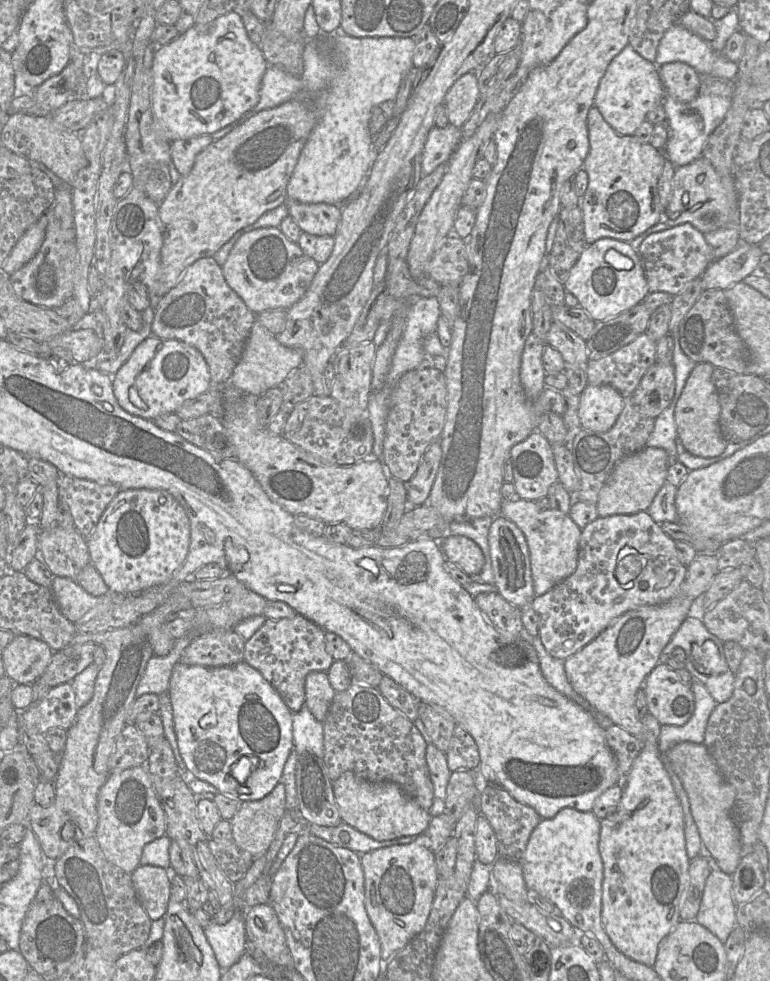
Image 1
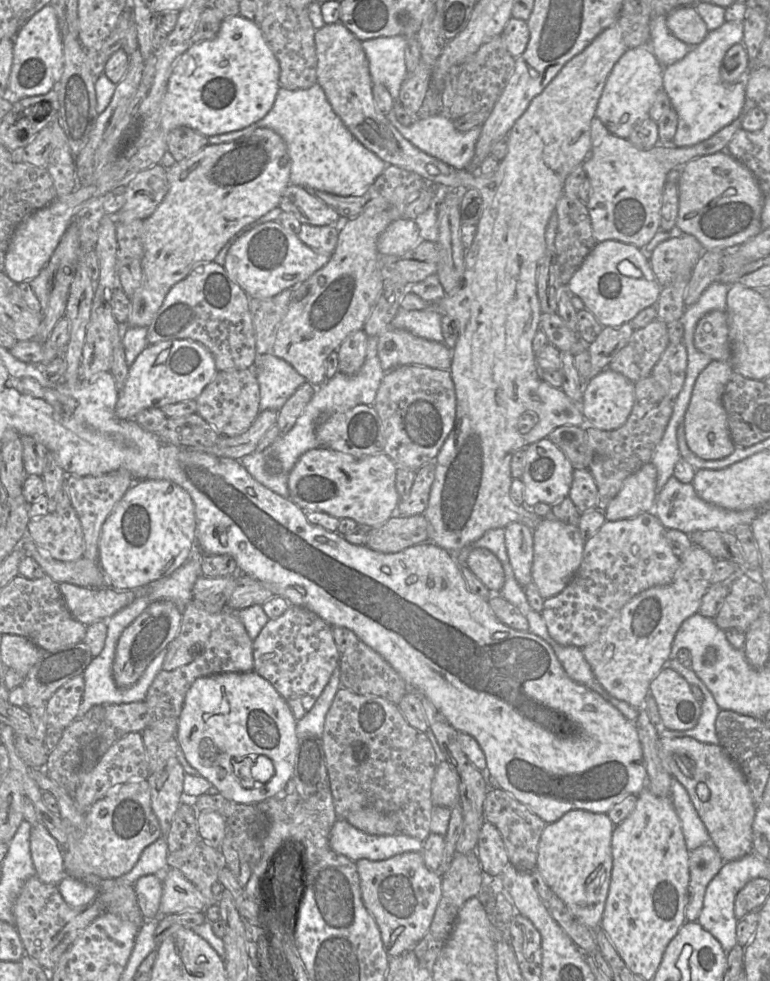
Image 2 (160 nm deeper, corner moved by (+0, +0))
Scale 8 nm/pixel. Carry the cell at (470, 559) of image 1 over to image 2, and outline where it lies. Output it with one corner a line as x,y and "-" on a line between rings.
473,549
468,555
467,567
493,594
498,594
503,588
503,567
499,559
488,549

